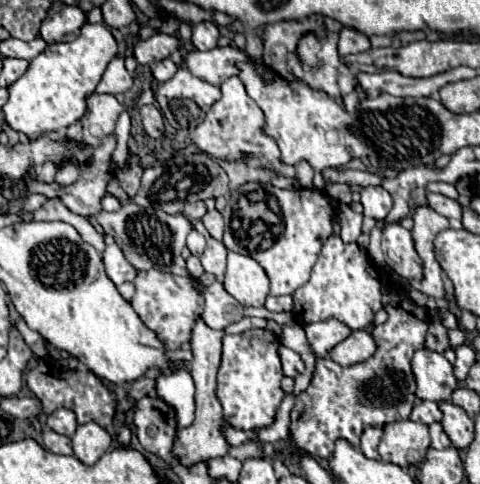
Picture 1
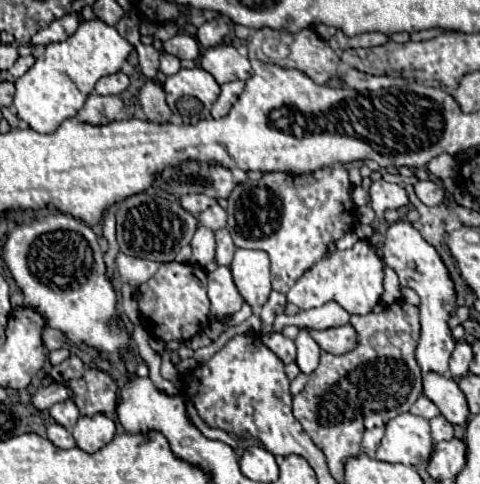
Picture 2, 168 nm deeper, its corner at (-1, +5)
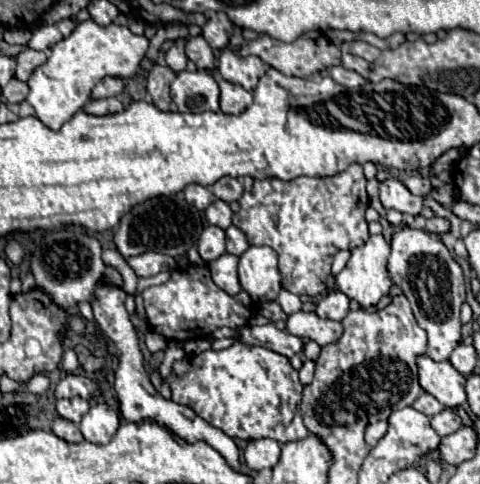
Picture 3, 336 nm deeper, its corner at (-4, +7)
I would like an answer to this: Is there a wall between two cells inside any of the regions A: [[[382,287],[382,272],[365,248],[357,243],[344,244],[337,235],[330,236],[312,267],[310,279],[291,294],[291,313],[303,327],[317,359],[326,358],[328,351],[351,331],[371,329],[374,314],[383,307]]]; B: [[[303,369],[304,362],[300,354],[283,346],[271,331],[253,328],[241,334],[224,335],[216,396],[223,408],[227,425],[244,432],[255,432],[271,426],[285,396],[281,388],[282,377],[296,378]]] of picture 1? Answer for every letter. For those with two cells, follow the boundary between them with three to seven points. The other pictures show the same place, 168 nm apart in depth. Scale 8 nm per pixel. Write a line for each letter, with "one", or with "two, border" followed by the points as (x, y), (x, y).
A: two, border (302, 326), (310, 321), (335, 317), (343, 321), (351, 330)
B: two, border (281, 343), (277, 347), (277, 353), (282, 372), (285, 375)

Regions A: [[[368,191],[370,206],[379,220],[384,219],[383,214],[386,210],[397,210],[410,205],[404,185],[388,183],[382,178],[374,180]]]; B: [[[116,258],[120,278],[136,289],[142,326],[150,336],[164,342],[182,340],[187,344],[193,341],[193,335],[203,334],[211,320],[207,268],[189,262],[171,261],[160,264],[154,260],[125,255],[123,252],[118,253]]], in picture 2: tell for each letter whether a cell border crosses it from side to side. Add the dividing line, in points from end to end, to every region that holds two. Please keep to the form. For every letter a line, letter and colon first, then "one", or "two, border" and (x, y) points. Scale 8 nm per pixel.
A: one
B: two, border (160, 264), (157, 270), (137, 289)

